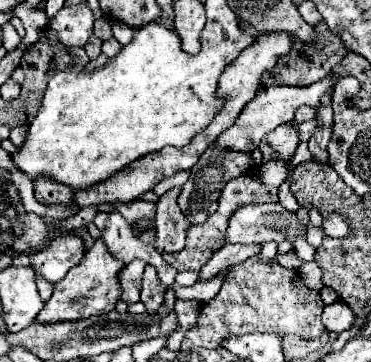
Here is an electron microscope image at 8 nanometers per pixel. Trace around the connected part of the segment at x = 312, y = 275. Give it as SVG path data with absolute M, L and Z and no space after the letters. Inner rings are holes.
M303 262L302 266L298 268L298 274L308 288L312 290L322 290L322 272L317 263Z

